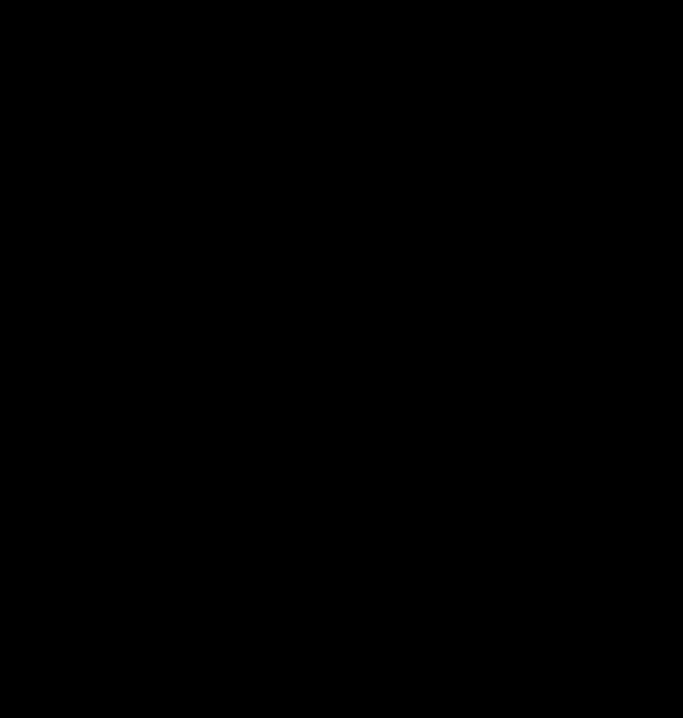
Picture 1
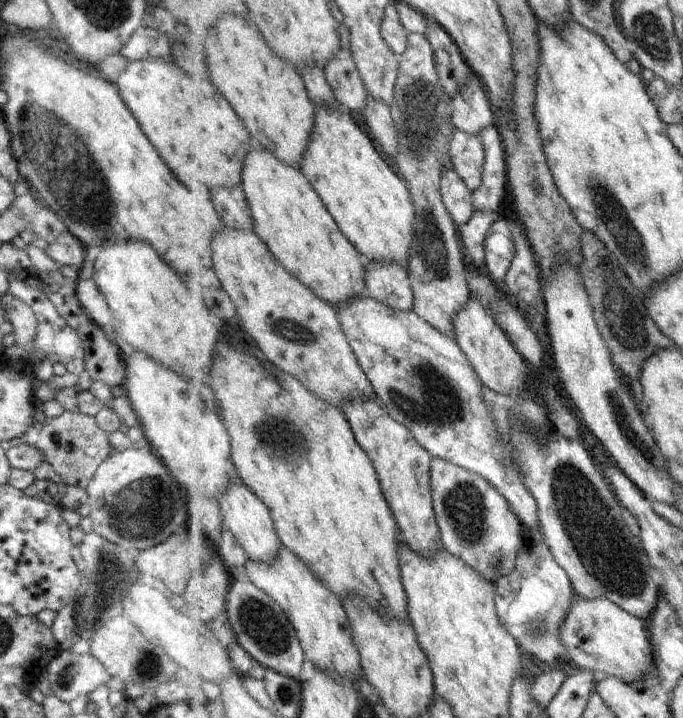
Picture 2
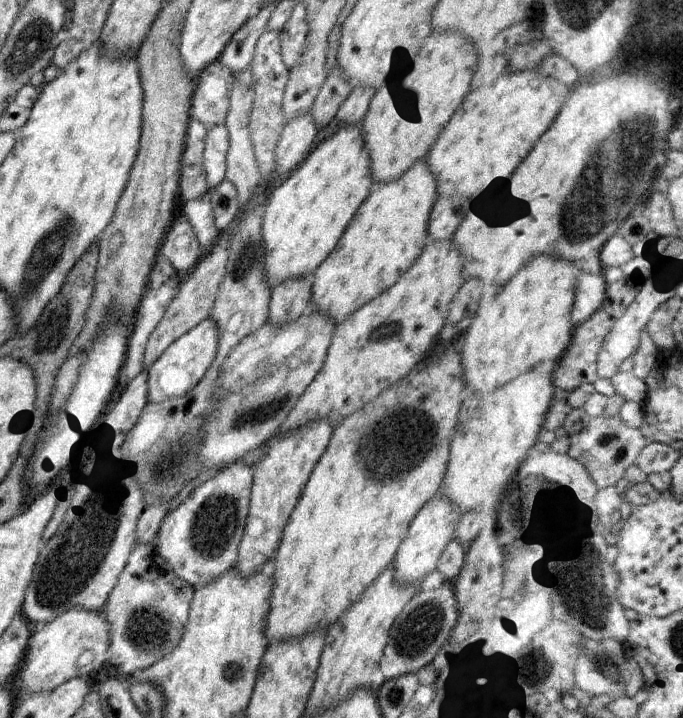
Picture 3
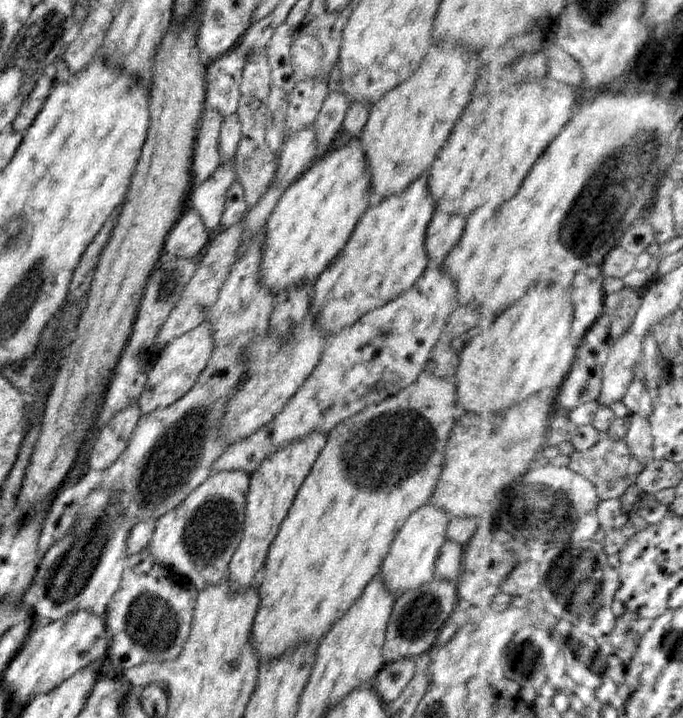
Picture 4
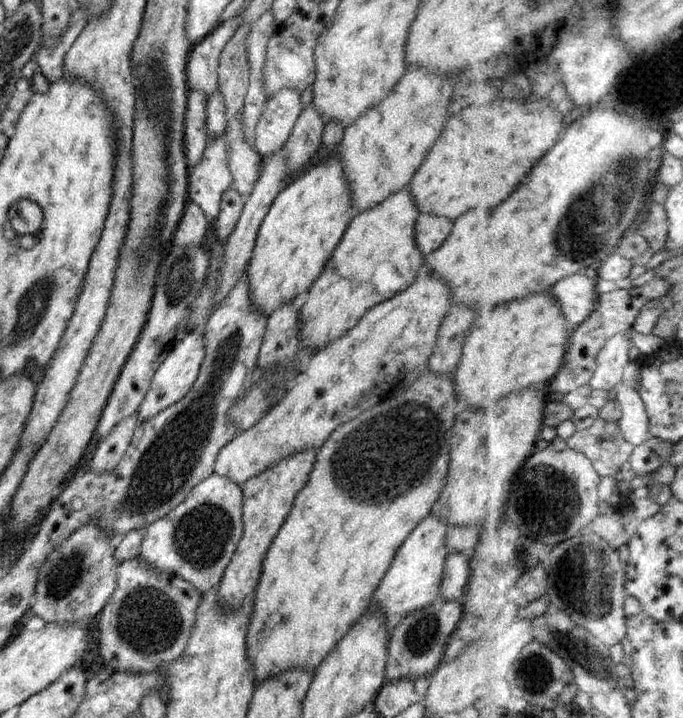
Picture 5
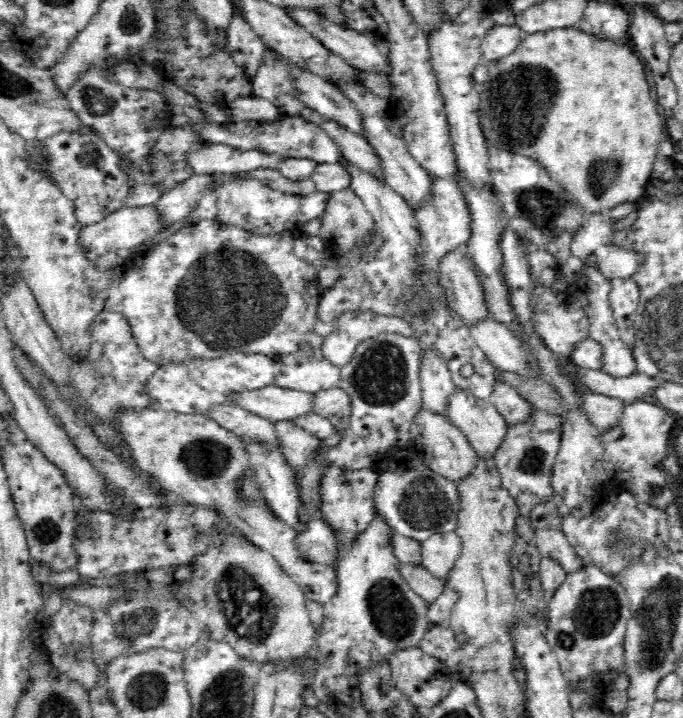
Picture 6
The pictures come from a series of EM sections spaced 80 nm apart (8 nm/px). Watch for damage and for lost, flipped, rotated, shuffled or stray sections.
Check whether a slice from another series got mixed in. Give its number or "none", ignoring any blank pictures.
6

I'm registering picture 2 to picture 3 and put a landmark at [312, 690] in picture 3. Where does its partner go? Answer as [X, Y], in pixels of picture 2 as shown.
[370, 690]

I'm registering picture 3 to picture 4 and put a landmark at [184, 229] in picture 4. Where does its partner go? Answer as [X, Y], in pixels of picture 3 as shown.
[178, 234]

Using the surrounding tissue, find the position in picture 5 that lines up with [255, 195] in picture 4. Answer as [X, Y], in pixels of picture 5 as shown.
[245, 195]

